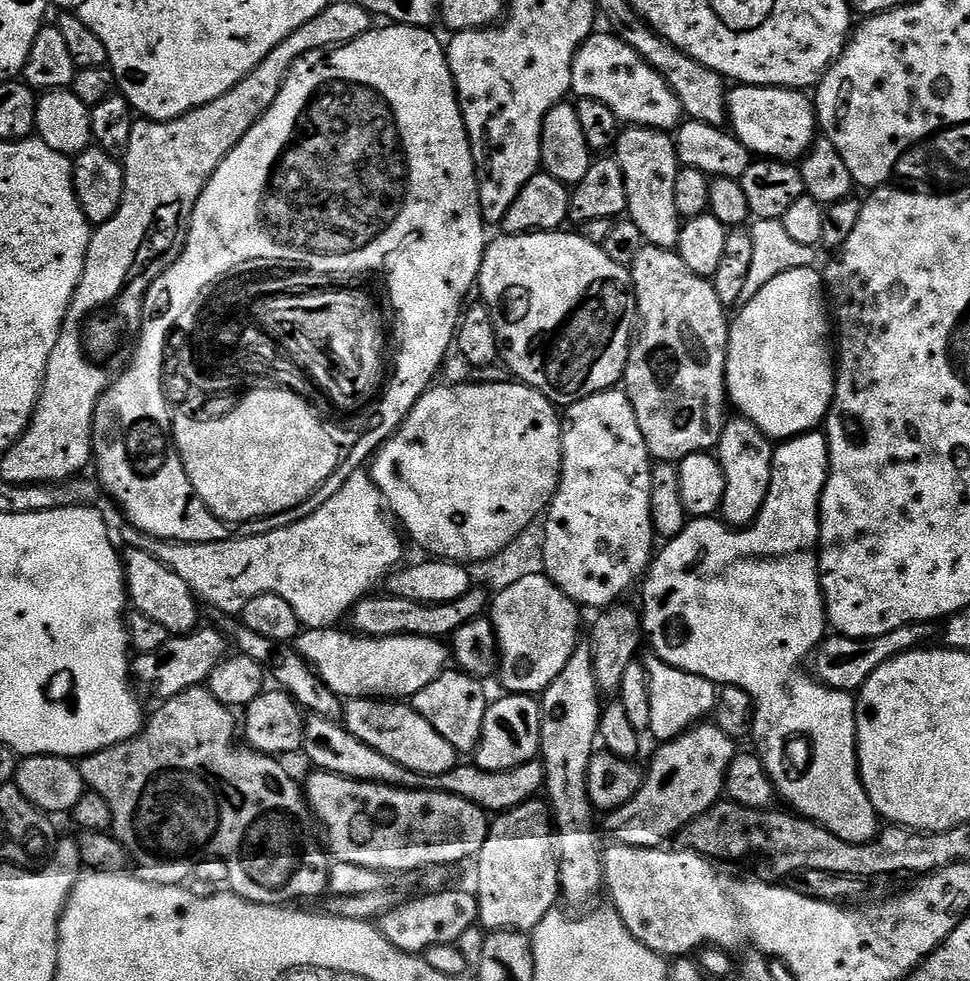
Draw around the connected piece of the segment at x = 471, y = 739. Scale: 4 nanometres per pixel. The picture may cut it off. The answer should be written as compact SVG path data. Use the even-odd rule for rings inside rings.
M445 670L438 678L434 678L434 682L430 682L430 686L422 686L418 694L410 697L412 709L422 714L422 718L426 718L426 722L430 722L430 726L434 726L434 730L438 730L438 734L442 734L450 746L454 746L457 754L475 753L480 745L482 726L490 703L490 696L484 693L480 684L483 683L467 672Z

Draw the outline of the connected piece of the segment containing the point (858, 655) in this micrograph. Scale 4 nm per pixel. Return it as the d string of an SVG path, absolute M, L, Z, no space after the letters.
M925 622L898 626L898 630L890 630L890 634L878 634L874 638L862 638L861 640L839 634L828 634L810 657L810 672L827 688L856 694L870 678L870 674L874 674L874 670L878 670L878 666L886 666L886 662L890 662L894 657L900 656L904 652L915 652L917 648L927 645L931 641L928 639L935 632L937 635L937 625Z

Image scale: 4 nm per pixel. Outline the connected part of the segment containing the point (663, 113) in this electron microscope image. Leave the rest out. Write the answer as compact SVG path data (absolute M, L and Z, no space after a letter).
M593 34L577 50L573 59L574 92L577 97L597 100L610 106L624 126L672 130L681 123L682 109L676 92L637 52L615 34Z

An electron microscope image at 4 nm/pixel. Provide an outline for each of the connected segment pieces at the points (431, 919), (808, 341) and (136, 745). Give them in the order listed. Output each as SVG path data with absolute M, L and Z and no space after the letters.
M471 891L436 892L417 900L405 899L397 908L380 917L378 927L399 952L423 954L439 944L455 944L464 931L477 927L479 919L480 902Z
M811 266L778 274L758 294L743 301L741 312L734 316L728 330L724 381L731 407L736 407L733 409L739 415L754 422L754 426L758 426L758 430L765 432L773 442L783 442L801 436L803 432L819 429L832 409L838 368L834 363L833 345L832 348L828 345L830 312L826 307L824 277L816 270Z
M201 686L191 688L177 696L167 697L164 704L156 713L149 715L146 727L134 738L122 742L118 746L110 746L106 750L98 750L94 754L83 757L78 767L85 785L91 791L102 794L106 802L110 802L112 814L112 835L128 851L131 863L136 864L135 871L140 879L151 884L179 884L183 885L195 873L196 866L204 860L219 858L228 863L232 871L230 888L243 900L249 900L255 904L274 904L277 906L288 906L292 900L312 900L315 896L323 897L328 892L328 870L330 867L330 856L325 845L319 839L312 837L314 820L310 815L308 801L302 791L301 785L280 765L281 761L274 756L264 756L253 748L245 746L238 739L238 720L234 717L233 709L227 708L207 687Z

